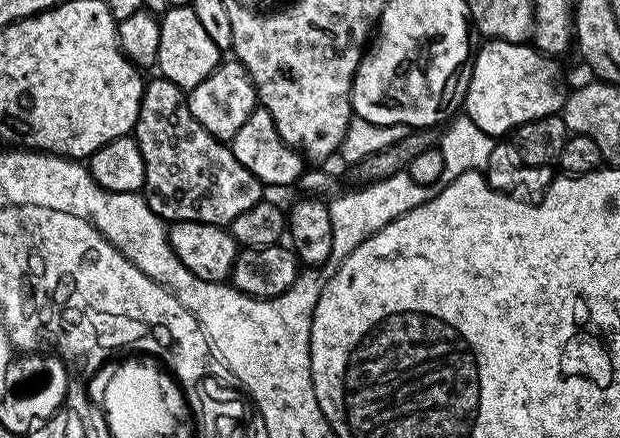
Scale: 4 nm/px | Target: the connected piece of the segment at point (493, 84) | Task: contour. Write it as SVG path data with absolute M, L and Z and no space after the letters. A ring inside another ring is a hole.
M491 39L482 44L470 66L471 77L467 83L464 111L466 118L481 132L499 139L527 121L560 114L567 93L561 85L560 62L556 58L542 54L526 42Z

